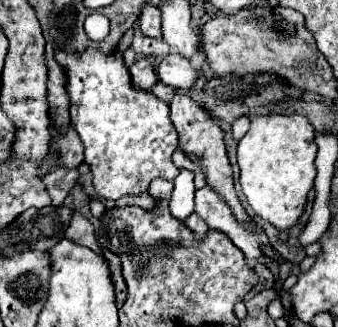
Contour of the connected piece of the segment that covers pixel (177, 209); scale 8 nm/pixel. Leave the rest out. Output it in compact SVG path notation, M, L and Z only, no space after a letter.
M180 169L180 175L174 181L176 185L170 199L170 213L184 223L194 211L194 175L188 169Z

